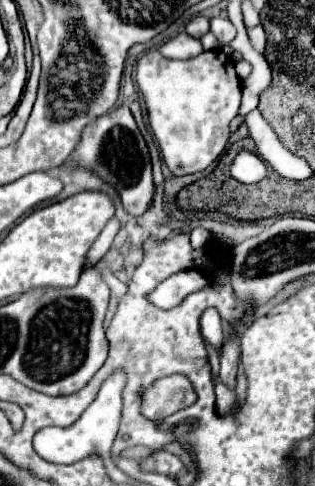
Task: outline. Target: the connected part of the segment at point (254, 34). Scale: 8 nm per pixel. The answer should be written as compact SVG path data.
M255 25L255 27L247 27L247 35L251 39L251 43L255 45L255 49L263 55L265 53L265 31L261 25Z

